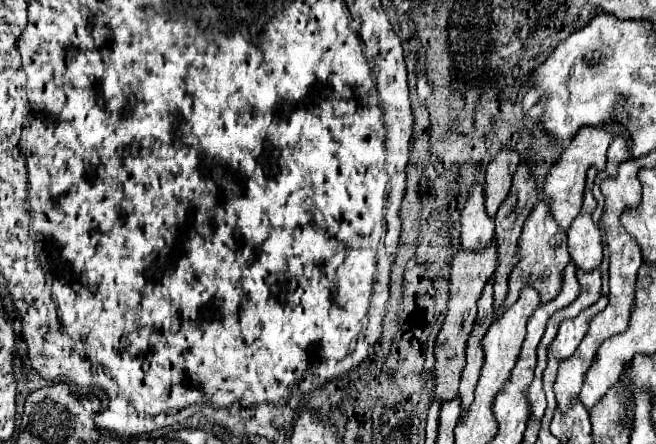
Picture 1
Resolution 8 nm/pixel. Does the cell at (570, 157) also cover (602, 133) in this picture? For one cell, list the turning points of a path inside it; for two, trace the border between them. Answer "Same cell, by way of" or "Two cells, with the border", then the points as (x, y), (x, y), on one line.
Same cell, by way of (585, 148)

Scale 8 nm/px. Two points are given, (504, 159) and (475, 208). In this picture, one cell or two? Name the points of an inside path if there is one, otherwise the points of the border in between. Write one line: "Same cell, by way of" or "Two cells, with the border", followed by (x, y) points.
Two cells, with the border (484, 180), (485, 204), (487, 214), (490, 217), (494, 218)

